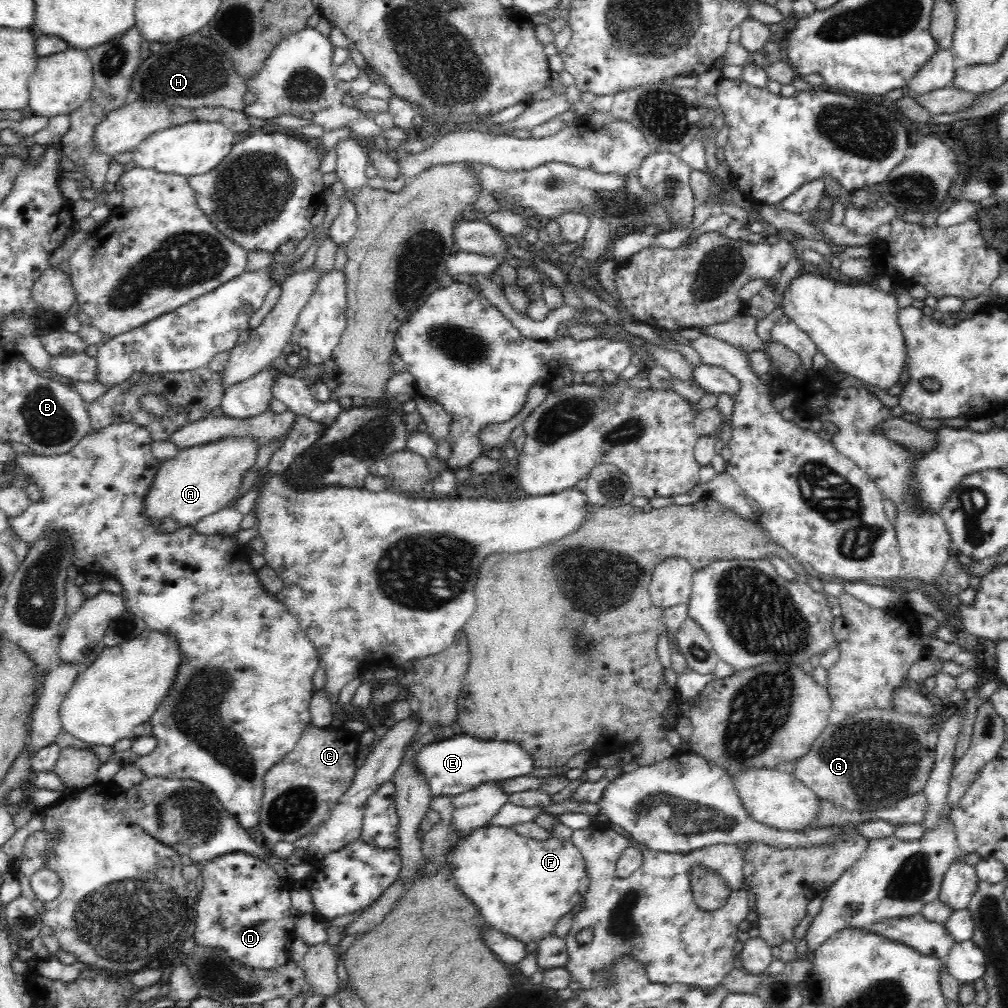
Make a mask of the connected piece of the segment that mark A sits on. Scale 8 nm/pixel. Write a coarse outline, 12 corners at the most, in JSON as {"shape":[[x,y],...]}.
{"shape":[[251,438],[158,464],[141,514],[193,527],[229,506],[255,464]]}

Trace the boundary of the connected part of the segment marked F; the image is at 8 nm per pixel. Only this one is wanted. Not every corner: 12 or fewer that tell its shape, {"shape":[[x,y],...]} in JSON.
{"shape":[[512,828],[460,839],[460,890],[527,943],[585,895],[568,840]]}

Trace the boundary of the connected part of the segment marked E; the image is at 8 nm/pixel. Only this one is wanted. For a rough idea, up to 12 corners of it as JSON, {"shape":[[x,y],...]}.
{"shape":[[455,735],[419,748],[432,796],[528,775],[514,741]]}

